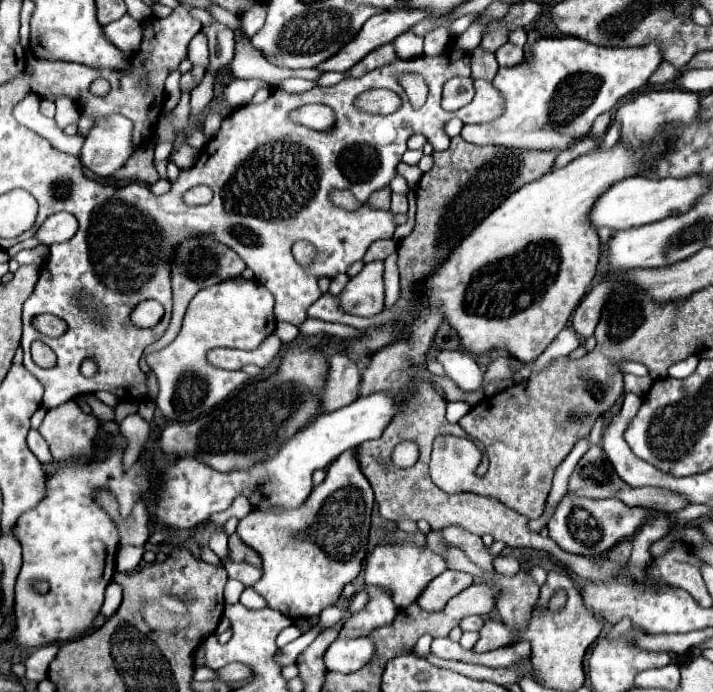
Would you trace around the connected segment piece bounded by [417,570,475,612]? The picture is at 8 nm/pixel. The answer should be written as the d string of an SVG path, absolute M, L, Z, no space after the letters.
M445 570L441 576L437 576L419 596L417 604L425 612L439 612L445 608L445 604L459 594L461 590L469 588L475 582L471 574L465 572L455 572L455 570Z

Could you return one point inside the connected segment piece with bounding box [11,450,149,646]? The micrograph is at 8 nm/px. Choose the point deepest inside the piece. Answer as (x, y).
(65, 539)

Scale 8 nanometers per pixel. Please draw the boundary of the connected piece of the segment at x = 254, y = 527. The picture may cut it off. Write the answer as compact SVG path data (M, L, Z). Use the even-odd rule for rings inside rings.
M357 450L343 452L329 468L327 478L313 488L311 496L297 506L295 510L269 508L269 510L251 510L237 526L237 534L241 540L259 552L263 558L263 578L253 586L273 610L289 616L291 620L297 618L315 618L321 614L323 608L333 606L343 590L345 584L355 580L363 568L365 550L367 550L367 536L369 536L369 522L373 512L373 490L367 478L361 472Z

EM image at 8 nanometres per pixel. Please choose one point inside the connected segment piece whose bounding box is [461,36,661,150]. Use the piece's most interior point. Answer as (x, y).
(551, 100)

